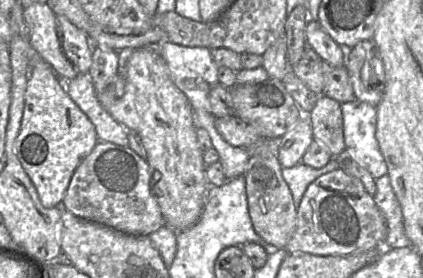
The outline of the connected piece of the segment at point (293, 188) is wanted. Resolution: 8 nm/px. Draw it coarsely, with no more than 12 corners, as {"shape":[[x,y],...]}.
{"shape":[[335,158],[322,168],[302,162],[282,168],[294,204],[301,203],[307,187],[321,175],[339,169]]}

